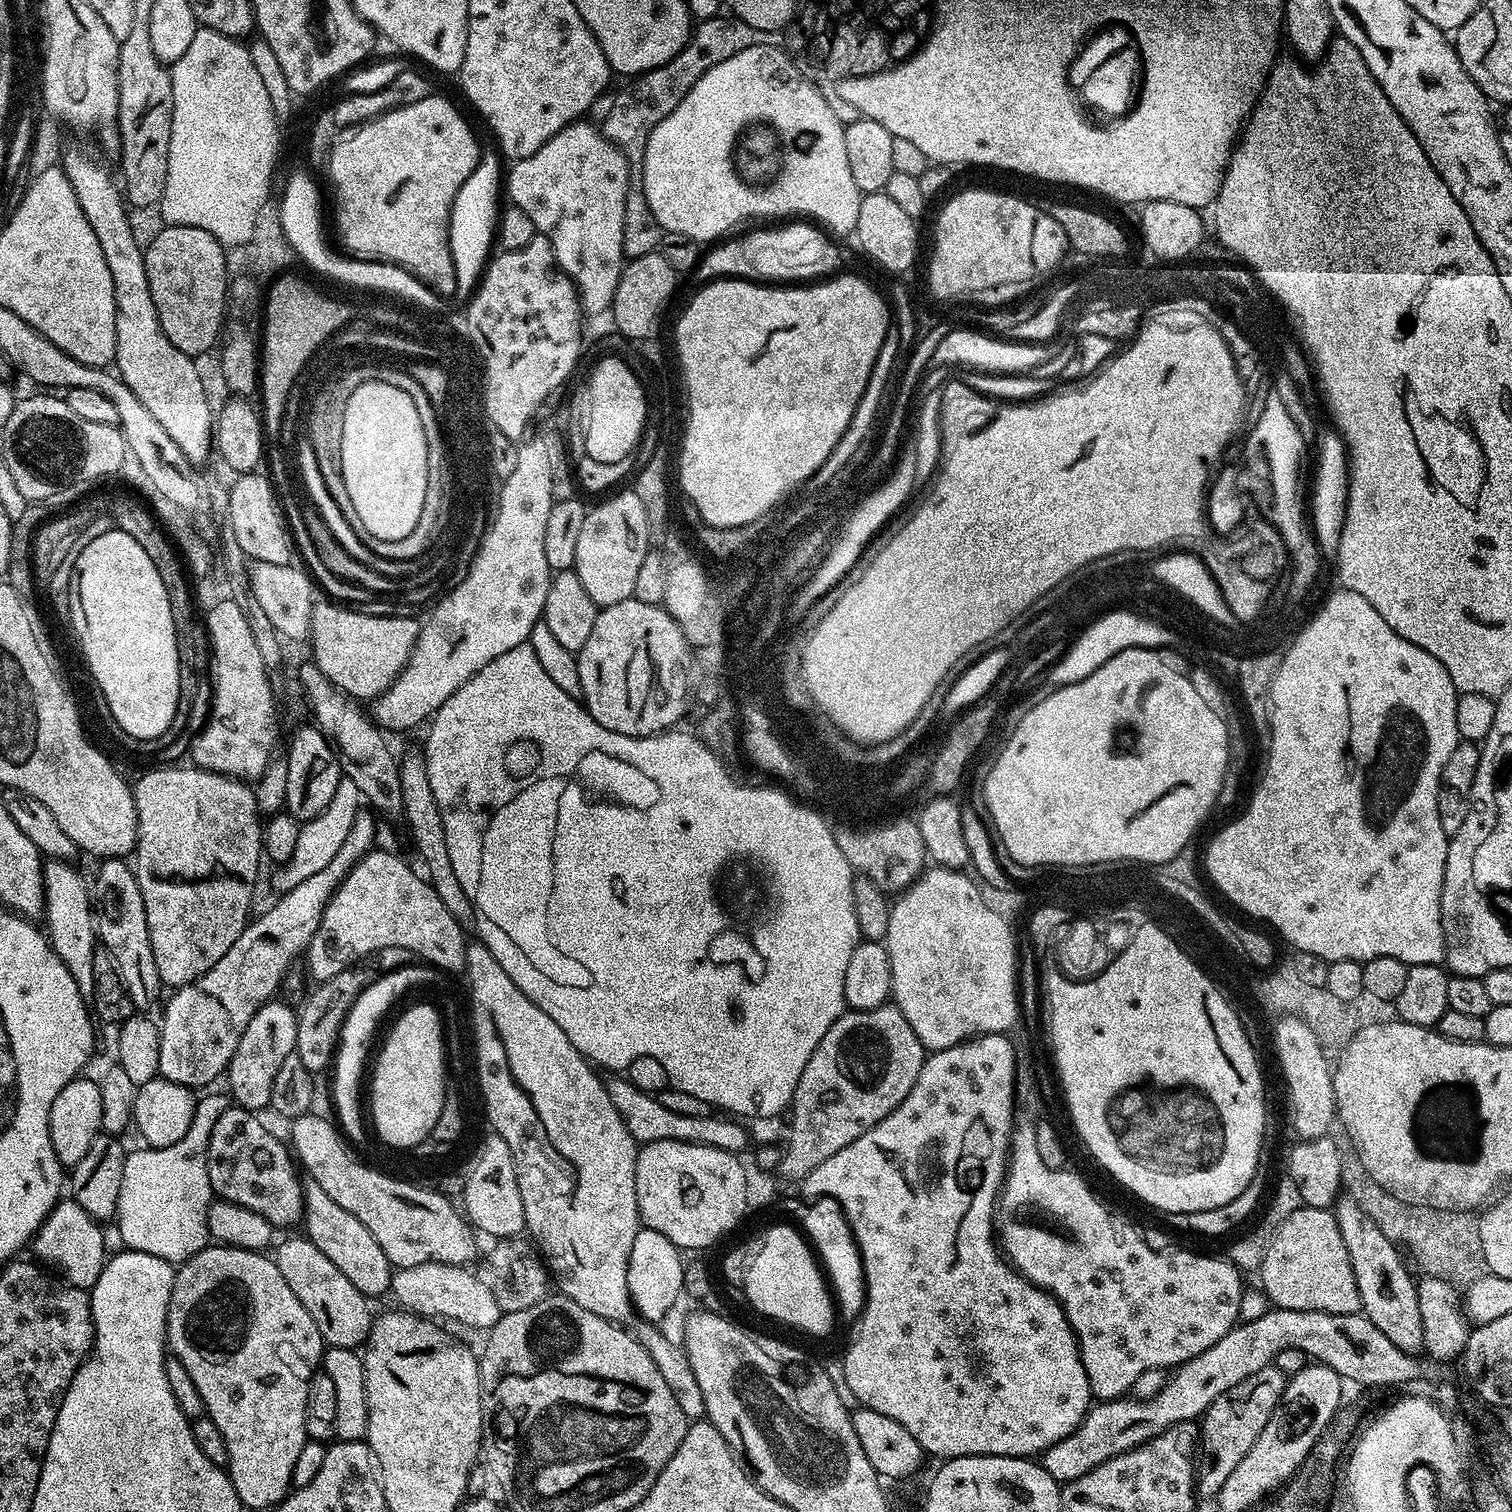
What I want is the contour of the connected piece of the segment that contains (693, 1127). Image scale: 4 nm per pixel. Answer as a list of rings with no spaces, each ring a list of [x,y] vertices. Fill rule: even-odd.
[[[616,1078],[613,1080],[616,1081],[607,1085],[608,1093],[618,1114],[622,1114],[622,1118],[626,1122],[626,1130],[630,1130],[637,1145],[643,1146],[659,1140],[673,1140],[674,1142],[714,1146],[718,1150],[740,1154],[748,1144],[748,1132],[740,1125],[743,1123],[739,1119],[729,1118],[724,1114],[709,1114],[700,1117],[677,1114],[675,1110],[669,1110],[668,1107],[662,1106],[660,1099],[653,1093],[638,1090],[638,1086],[634,1086],[628,1079]]]

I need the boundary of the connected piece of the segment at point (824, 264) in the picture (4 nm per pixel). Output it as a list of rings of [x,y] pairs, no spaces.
[[[802,220],[783,224],[786,225],[754,230],[738,238],[732,236],[713,245],[713,249],[701,257],[694,273],[695,279],[698,278],[702,284],[725,278],[790,284],[833,273],[830,271],[836,269],[842,260],[840,250],[821,227]]]

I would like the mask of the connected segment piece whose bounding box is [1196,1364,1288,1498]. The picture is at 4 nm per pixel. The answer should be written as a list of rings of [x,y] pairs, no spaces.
[[[1274,1364],[1258,1370],[1242,1382],[1232,1386],[1207,1408],[1198,1424],[1198,1471],[1196,1473],[1197,1497],[1215,1497],[1231,1471],[1250,1452],[1262,1434],[1270,1414],[1277,1408],[1287,1384],[1287,1373]]]

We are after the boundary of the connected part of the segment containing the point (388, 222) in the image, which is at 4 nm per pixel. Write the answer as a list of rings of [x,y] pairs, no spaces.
[[[433,94],[422,98],[422,102],[414,102],[414,106],[402,106],[398,110],[387,112],[385,116],[378,116],[375,120],[369,120],[367,124],[362,124],[351,134],[345,135],[343,139],[333,143],[326,161],[326,169],[328,168],[328,176],[332,179],[332,188],[336,191],[336,232],[340,235],[341,242],[348,247],[344,248],[352,256],[360,257],[363,260],[379,260],[382,263],[399,264],[407,272],[417,276],[437,296],[441,298],[455,297],[456,275],[454,274],[454,262],[448,241],[448,223],[450,222],[454,198],[458,194],[462,182],[466,182],[466,178],[470,178],[472,171],[479,166],[482,155],[482,147],[480,148],[479,142],[476,141],[471,126],[464,121],[463,114],[446,97]]]

